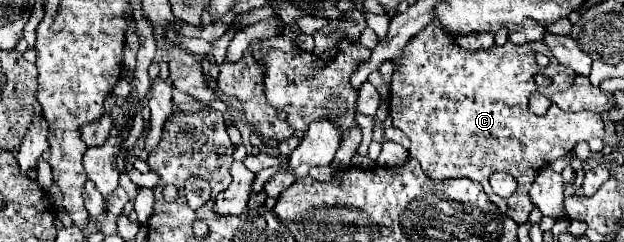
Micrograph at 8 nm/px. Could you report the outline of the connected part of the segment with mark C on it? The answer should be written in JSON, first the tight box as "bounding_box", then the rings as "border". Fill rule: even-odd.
{"bounding_box":[389,21,605,223],"border":[[[433,21],[433,25],[427,25],[421,33],[409,39],[409,45],[405,45],[401,55],[401,67],[393,71],[391,81],[391,97],[389,97],[389,115],[393,119],[393,127],[401,129],[409,139],[409,155],[415,157],[421,163],[421,169],[427,177],[433,181],[445,181],[445,179],[459,179],[469,177],[483,185],[489,199],[499,207],[501,213],[515,219],[517,223],[525,223],[529,219],[529,213],[533,211],[533,201],[529,197],[529,189],[537,177],[537,173],[549,165],[551,161],[567,155],[575,143],[589,141],[593,137],[603,139],[605,137],[605,123],[599,113],[591,111],[579,111],[579,113],[565,113],[555,103],[551,103],[545,117],[537,117],[529,111],[529,95],[533,91],[541,91],[545,97],[551,97],[553,93],[565,91],[575,83],[573,69],[561,65],[547,45],[541,41],[515,45],[507,41],[505,45],[493,45],[487,51],[465,51],[457,45],[457,41],[445,33],[439,23]],[[535,53],[543,53],[549,63],[539,65],[535,61]],[[535,75],[545,75],[551,83],[549,87],[539,87],[535,83]],[[495,171],[505,171],[513,175],[519,183],[513,197],[497,197],[489,185],[489,177]]]}

